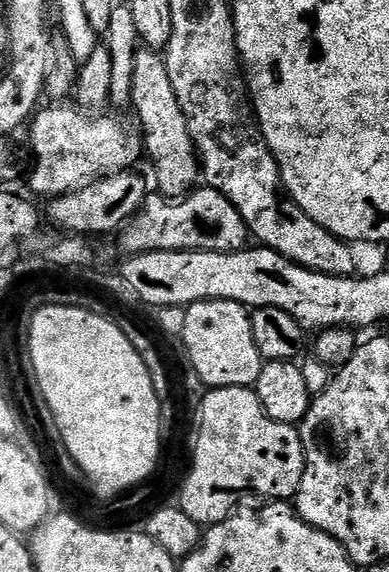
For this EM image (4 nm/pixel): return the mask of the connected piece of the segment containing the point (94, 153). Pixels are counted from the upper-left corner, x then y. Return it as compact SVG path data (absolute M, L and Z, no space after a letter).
M42 107L32 117L33 129L29 132L29 148L33 151L33 173L29 188L44 198L62 196L94 184L105 176L130 171L133 163L143 156L143 140L136 131L120 124L113 116L89 115L76 107Z

